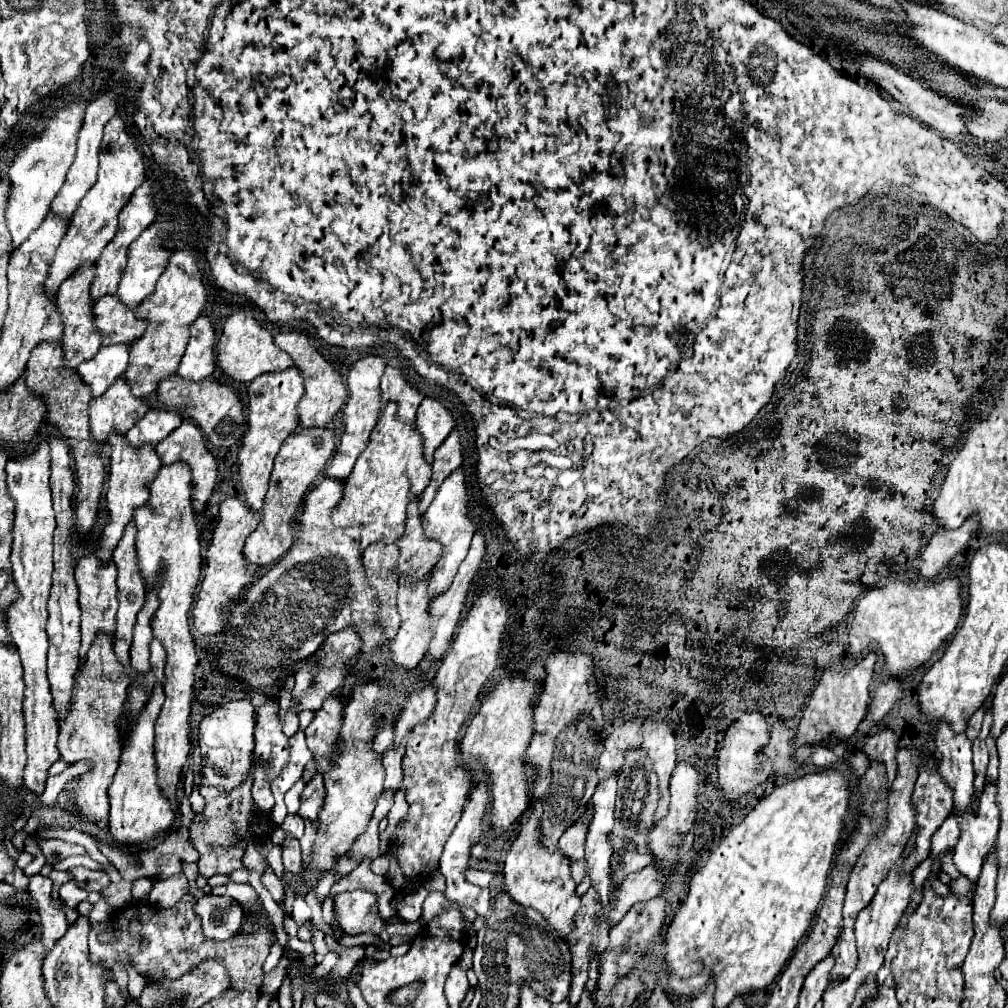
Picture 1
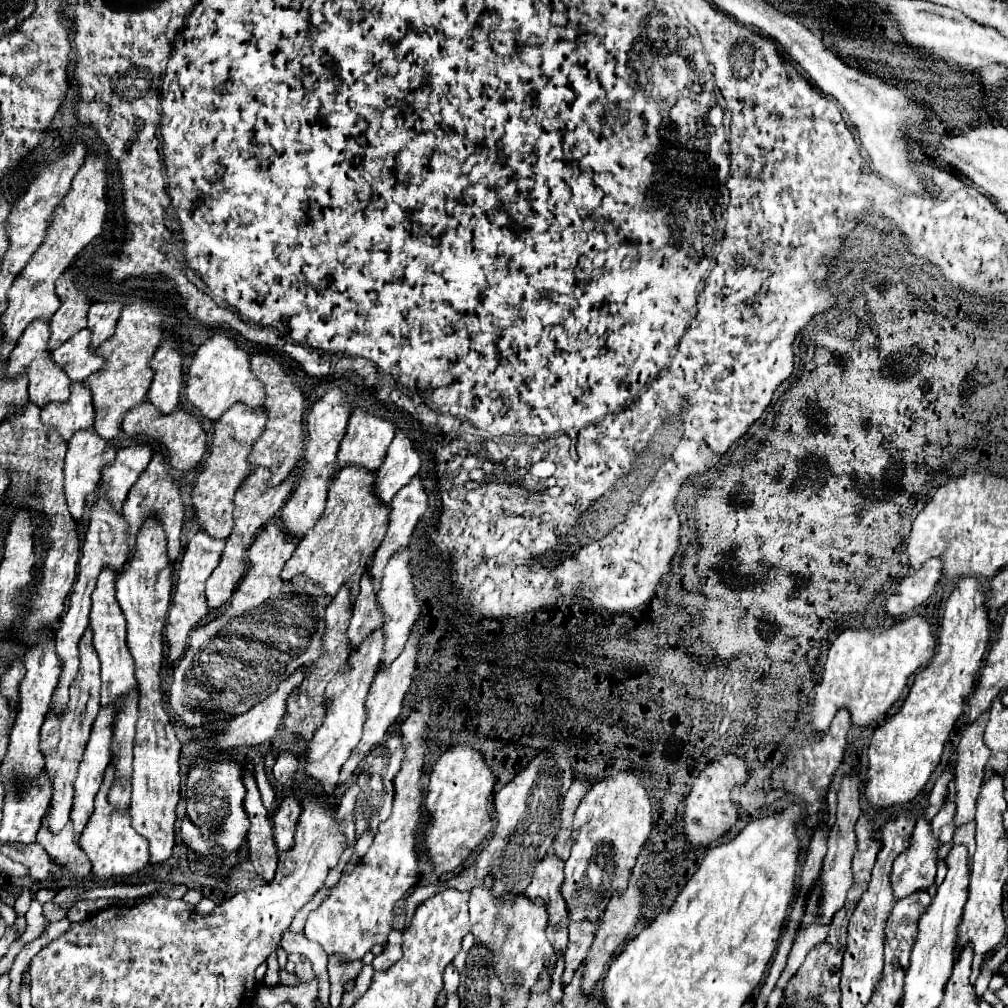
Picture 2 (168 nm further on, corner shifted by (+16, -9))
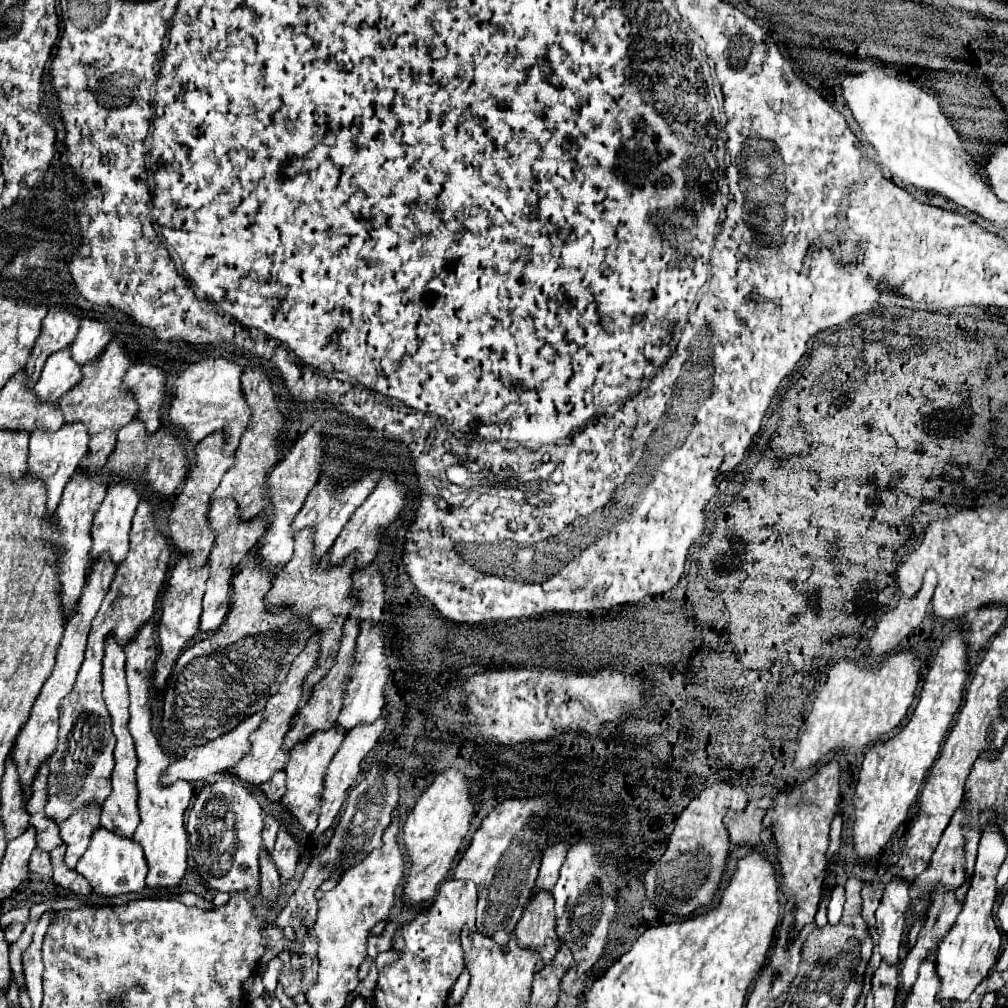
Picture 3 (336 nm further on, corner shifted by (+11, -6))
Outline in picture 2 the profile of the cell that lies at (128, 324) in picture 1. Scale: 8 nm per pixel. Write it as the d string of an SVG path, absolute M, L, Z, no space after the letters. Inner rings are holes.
M80 329L52 353L52 359L66 369L72 381L88 379L92 373L96 373L96 369L104 365L104 357L100 357L90 345L90 337L92 333L88 329Z

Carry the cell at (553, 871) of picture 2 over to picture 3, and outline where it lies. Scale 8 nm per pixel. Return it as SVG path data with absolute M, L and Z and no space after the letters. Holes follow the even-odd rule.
M553 896L531 898L529 906L523 910L523 918L517 924L517 946L537 950L541 954L541 964L549 964L557 954L557 936L555 936L555 910Z

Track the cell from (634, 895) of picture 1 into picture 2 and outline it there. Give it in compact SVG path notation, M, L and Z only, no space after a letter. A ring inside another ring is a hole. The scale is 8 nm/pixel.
M598 917L596 921L582 919L582 921L576 921L576 923L570 923L570 925L568 925L570 943L568 943L566 951L564 951L564 957L566 957L566 969L564 969L564 975L562 975L564 985L568 985L568 983L572 981L572 975L574 975L574 971L576 971L576 967L578 967L578 965L584 961L584 957L588 955L600 923L602 923L602 917Z

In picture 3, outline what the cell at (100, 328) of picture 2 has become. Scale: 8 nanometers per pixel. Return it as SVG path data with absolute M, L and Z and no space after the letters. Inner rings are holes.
M85 318L79 326L79 332L75 340L71 342L71 358L79 364L85 366L89 362L97 362L97 358L103 354L105 346L111 342L113 332L97 320Z

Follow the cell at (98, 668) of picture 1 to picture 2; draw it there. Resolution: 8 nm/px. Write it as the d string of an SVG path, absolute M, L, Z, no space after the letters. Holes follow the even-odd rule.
M44 817L38 831L38 843L56 863L68 867L76 877L86 877L90 873L92 863L80 847L80 841L76 839L72 821L68 821L68 825L60 833L52 833L48 827L48 819Z

